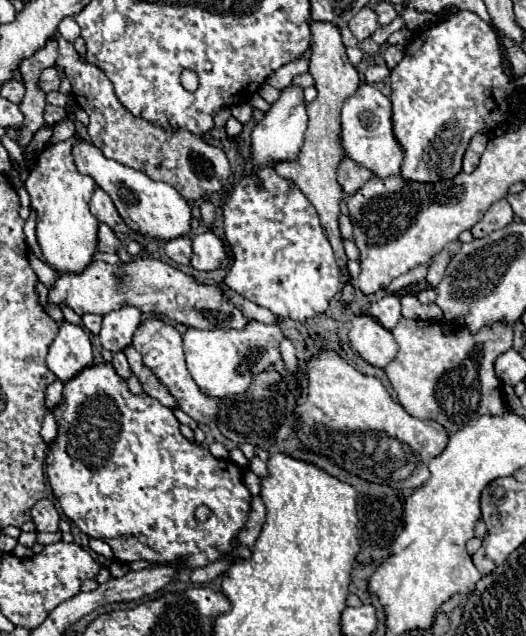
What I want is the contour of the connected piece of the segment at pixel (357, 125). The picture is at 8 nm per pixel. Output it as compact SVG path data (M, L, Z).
M362 84L342 106L342 146L348 158L364 164L374 176L384 178L400 172L404 154L392 132L392 102L372 84Z

